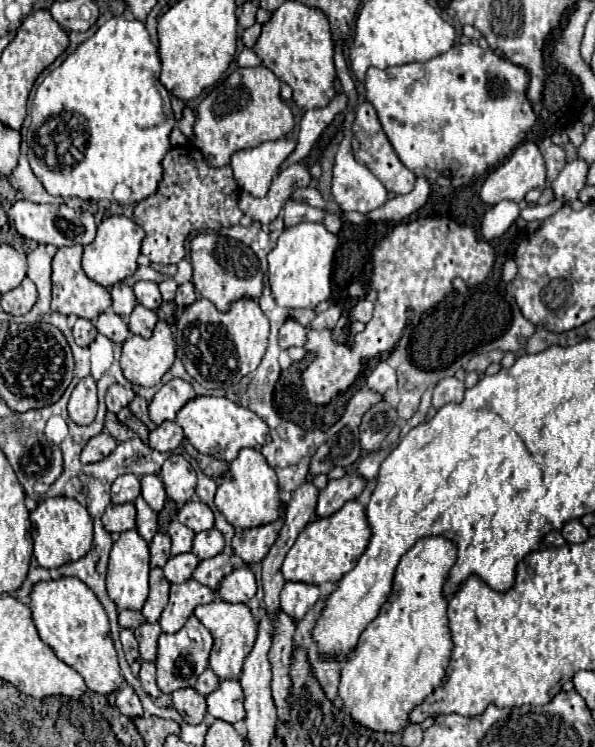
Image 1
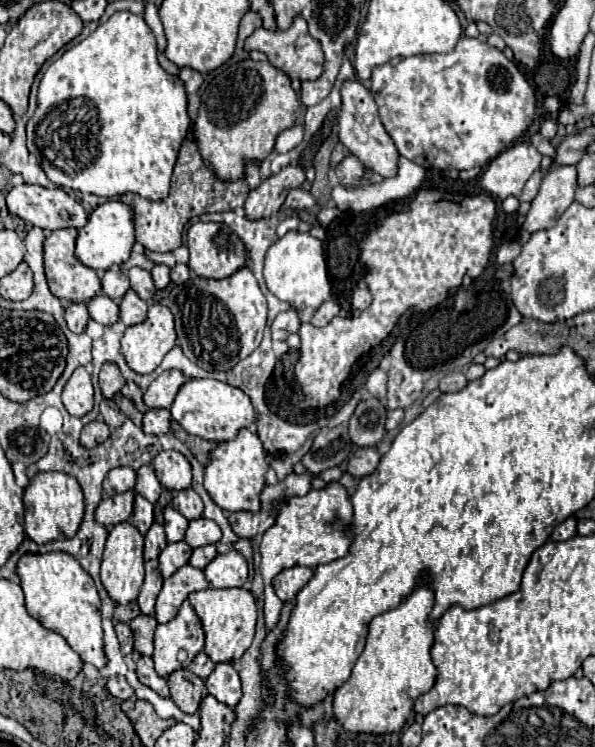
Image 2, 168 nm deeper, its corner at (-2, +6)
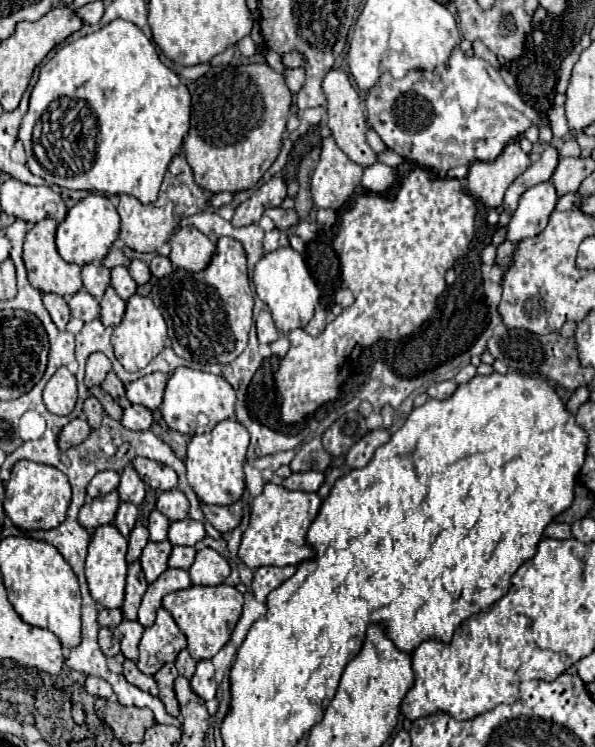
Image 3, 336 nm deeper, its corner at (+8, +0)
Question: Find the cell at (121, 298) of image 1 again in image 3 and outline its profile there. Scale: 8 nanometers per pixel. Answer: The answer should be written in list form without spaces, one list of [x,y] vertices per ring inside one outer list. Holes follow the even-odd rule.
[[[86,264],[82,268],[82,282],[84,290],[90,292],[96,300],[100,300],[110,286],[110,270],[102,264]]]

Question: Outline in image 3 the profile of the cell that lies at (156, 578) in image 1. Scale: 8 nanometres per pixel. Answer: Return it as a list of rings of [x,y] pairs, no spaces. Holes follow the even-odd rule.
[[[132,562],[128,566],[128,580],[126,582],[128,582],[126,584],[126,600],[124,600],[122,612],[124,612],[126,620],[136,620],[136,612],[140,608],[146,588],[148,588],[148,584],[144,580],[144,572],[140,568],[140,562]]]

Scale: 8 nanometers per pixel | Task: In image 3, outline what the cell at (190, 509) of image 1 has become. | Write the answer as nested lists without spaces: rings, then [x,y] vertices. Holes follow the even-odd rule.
[[[168,490],[168,492],[162,492],[158,502],[156,502],[156,508],[170,520],[170,522],[176,522],[176,520],[186,520],[188,518],[188,498],[180,492],[180,490]]]

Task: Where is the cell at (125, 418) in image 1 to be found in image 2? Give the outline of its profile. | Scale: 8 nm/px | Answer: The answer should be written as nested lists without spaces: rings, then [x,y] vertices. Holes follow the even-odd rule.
[[[118,392],[118,394],[114,394],[114,402],[118,404],[118,408],[120,408],[136,426],[142,424],[142,414],[136,410],[136,406],[134,406],[128,398],[124,398],[124,396]]]

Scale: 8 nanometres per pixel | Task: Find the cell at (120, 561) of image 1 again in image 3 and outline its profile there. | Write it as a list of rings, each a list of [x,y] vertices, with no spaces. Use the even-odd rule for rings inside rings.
[[[106,524],[96,528],[86,556],[86,580],[92,598],[102,608],[122,608],[124,604],[124,588],[126,588],[126,572],[128,572],[126,548],[128,542],[124,536],[120,536],[120,532],[116,532],[116,526]]]

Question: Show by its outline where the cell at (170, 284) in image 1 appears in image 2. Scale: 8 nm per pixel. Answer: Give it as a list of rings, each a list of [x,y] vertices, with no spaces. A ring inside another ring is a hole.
[[[156,264],[150,274],[152,274],[154,284],[156,284],[160,290],[168,286],[168,282],[170,282],[170,268],[168,268],[166,264]]]

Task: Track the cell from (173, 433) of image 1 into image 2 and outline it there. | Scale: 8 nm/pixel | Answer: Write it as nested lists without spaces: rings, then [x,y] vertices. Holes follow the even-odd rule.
[[[152,408],[144,412],[142,430],[146,434],[166,434],[170,430],[170,412],[164,408]]]

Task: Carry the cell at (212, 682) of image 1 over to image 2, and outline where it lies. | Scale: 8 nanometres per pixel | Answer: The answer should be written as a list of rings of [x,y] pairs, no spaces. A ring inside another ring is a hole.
[[[198,652],[198,654],[194,656],[192,664],[190,664],[190,670],[192,670],[196,676],[200,676],[202,680],[206,680],[206,678],[210,676],[210,672],[214,670],[214,662],[212,662],[204,652]]]

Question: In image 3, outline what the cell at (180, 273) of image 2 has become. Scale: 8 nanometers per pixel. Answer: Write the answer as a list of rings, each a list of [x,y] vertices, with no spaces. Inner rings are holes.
[[[154,256],[154,260],[150,262],[150,272],[160,278],[160,276],[168,276],[168,272],[172,272],[172,262],[164,256]]]

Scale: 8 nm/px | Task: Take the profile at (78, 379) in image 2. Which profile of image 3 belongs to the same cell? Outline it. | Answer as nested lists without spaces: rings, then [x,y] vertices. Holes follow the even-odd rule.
[[[60,368],[46,384],[44,388],[44,404],[52,414],[58,416],[68,416],[78,398],[78,388],[76,388],[76,378],[74,374],[68,372],[68,368]]]

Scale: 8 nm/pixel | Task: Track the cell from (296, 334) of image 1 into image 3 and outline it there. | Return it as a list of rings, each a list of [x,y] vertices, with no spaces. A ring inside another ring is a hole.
[[[264,308],[256,320],[256,330],[258,330],[258,342],[260,344],[272,344],[274,340],[280,338],[280,332],[272,320],[272,314],[268,308]]]

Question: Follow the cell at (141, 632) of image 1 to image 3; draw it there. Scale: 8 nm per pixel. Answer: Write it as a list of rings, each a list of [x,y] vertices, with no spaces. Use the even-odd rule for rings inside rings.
[[[124,620],[116,626],[114,630],[114,636],[120,640],[120,648],[122,648],[122,654],[128,658],[128,660],[138,660],[138,644],[142,640],[142,634],[144,634],[144,626],[140,622],[130,622],[130,620]]]

